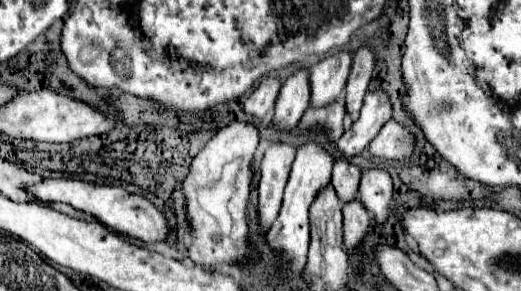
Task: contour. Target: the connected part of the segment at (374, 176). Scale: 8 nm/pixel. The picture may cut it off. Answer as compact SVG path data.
M365 169L361 173L359 183L359 199L371 211L377 221L385 221L389 217L389 203L393 193L391 175L383 169Z

